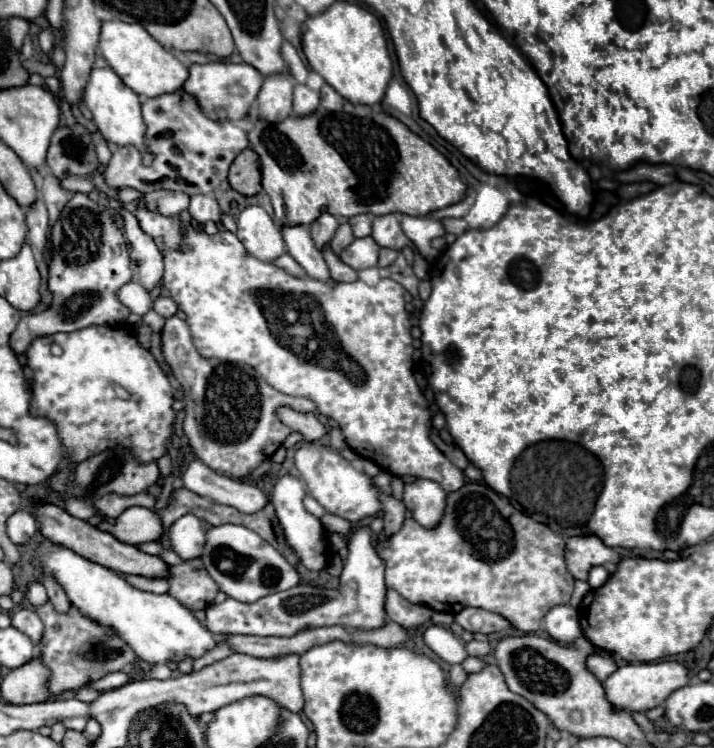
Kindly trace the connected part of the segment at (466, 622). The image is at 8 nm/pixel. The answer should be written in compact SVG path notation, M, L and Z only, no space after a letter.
M464 608L454 616L454 620L468 632L482 632L482 634L492 634L492 632L506 632L512 624L494 612L486 612L482 608Z

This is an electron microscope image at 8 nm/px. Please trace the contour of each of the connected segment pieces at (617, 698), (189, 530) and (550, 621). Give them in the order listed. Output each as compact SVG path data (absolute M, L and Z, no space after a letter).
M658 662L658 664L626 664L618 668L614 674L610 674L602 686L606 692L608 702L614 706L614 710L624 712L648 712L660 704L678 688L686 686L688 682L688 670L678 662Z
M194 514L180 516L166 530L166 536L170 540L170 546L180 558L192 560L202 556L202 546L206 542L206 528L202 528L202 520L196 518Z
M554 606L544 616L546 632L562 644L572 644L576 638L582 636L582 628L578 622L578 612L572 606Z

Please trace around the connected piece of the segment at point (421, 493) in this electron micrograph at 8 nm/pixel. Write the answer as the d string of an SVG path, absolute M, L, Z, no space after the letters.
M416 478L414 482L404 484L404 504L418 524L434 528L438 516L442 516L442 508L446 506L446 492L434 480Z

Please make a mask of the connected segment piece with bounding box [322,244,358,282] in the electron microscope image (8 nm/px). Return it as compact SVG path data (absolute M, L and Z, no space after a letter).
M326 244L322 248L322 254L324 254L324 260L326 260L326 264L328 264L330 274L332 274L334 280L338 280L338 282L354 282L354 280L358 280L358 274L350 266L346 266L346 264L340 262L340 258L332 252L330 244Z

